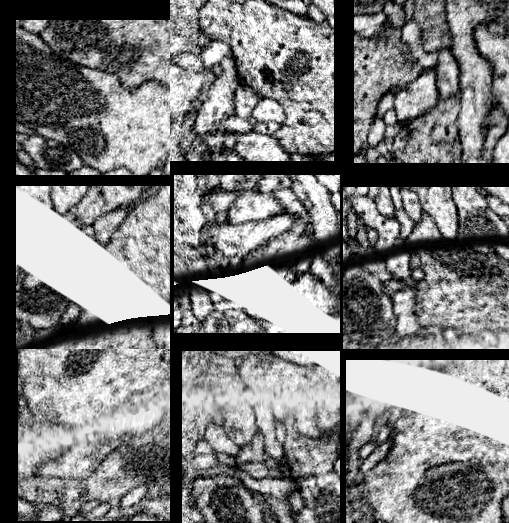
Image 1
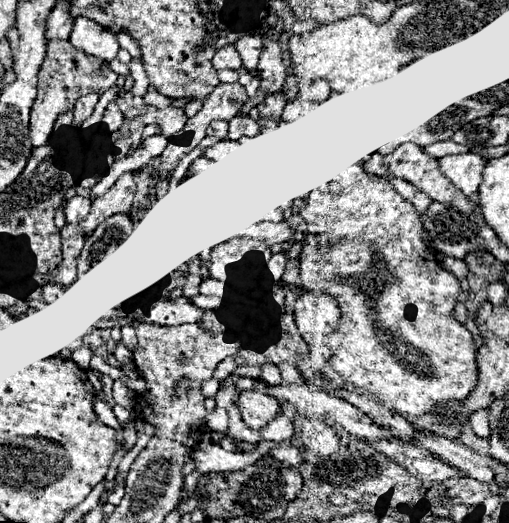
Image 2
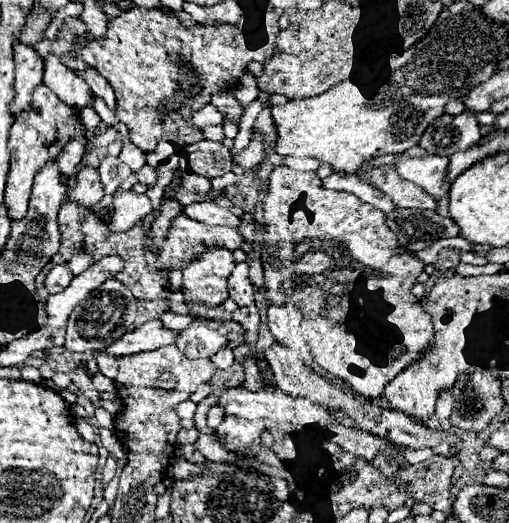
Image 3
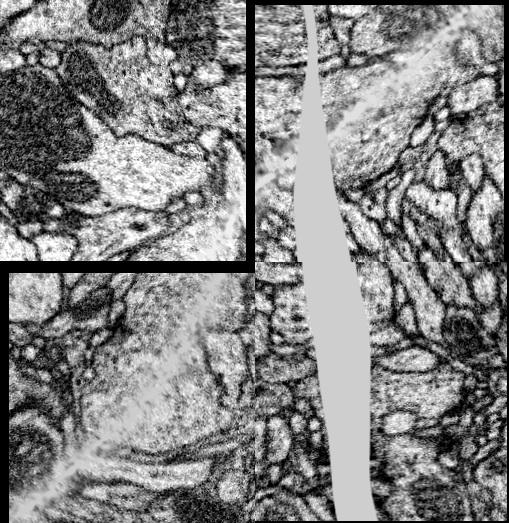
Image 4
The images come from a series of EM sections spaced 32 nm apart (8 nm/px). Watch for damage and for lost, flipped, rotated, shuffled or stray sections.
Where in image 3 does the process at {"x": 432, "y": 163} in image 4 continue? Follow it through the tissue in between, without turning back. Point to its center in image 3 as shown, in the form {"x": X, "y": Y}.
{"x": 87, "y": 191}

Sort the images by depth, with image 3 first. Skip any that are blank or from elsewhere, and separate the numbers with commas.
3, 2, 1, 4

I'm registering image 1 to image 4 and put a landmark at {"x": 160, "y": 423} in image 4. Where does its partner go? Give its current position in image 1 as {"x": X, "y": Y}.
{"x": 92, "y": 389}

